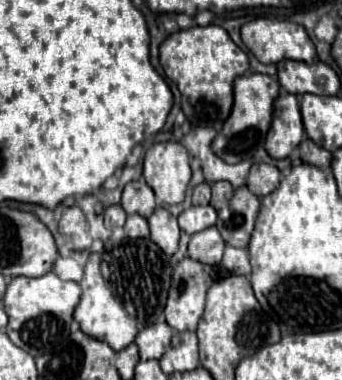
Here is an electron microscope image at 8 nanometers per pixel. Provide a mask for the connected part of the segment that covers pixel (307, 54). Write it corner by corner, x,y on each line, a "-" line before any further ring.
257,18
241,26
243,44
263,64
277,64
283,58
313,62
315,46
303,26
289,20

